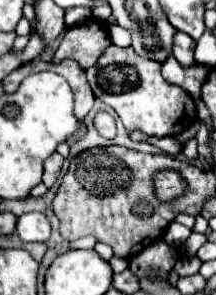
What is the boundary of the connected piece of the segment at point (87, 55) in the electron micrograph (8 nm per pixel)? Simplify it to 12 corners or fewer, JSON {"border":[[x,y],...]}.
{"border":[[104,21],[68,27],[52,59],[88,69],[112,45]]}

